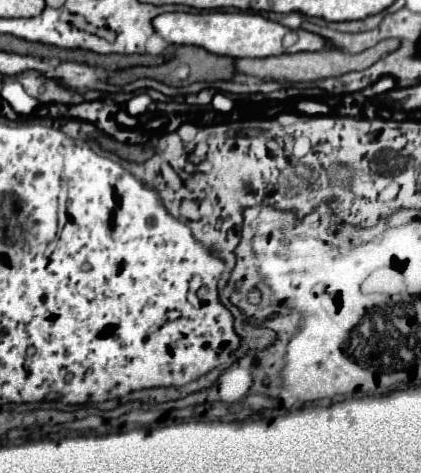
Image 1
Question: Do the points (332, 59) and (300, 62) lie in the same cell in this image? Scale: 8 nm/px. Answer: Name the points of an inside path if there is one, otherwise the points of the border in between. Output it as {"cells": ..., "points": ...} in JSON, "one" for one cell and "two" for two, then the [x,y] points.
{"cells":"one","points":[[316,63]]}

